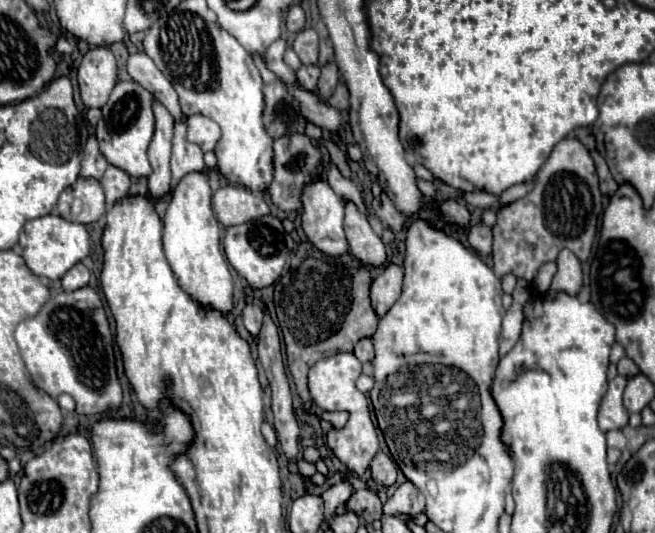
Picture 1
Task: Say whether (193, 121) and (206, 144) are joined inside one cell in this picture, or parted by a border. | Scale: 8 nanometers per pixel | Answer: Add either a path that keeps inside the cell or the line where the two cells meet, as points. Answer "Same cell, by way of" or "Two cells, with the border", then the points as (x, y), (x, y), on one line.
Same cell, by way of (210, 144)

